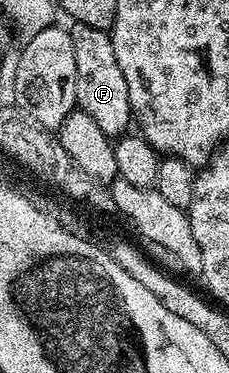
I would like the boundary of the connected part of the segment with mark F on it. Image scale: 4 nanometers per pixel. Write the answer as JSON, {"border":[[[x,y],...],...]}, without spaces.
{"border":[[[81,25],[70,31],[72,50],[76,53],[76,97],[77,110],[88,113],[111,137],[121,137],[131,130],[132,116],[128,101],[128,85],[124,82],[124,72],[116,62],[116,49],[112,49],[109,34],[100,29]]]}

